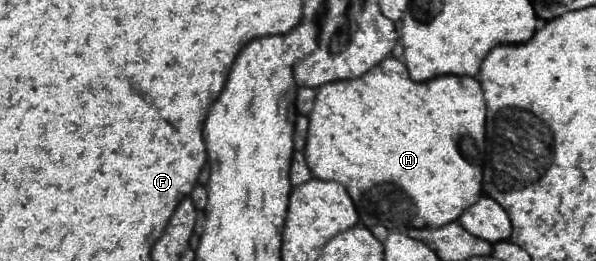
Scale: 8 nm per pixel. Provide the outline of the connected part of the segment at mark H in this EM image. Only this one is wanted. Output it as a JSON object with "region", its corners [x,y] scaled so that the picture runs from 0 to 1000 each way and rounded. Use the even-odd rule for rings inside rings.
{"region":[[[649,215],[639,245],[633,245],[629,261],[622,261],[619,276],[612,276],[602,299],[589,299],[589,307],[565,307],[565,314],[552,314],[532,337],[529,398],[518,452],[517,513],[512,552],[512,621],[515,644],[539,690],[565,690],[569,705],[579,713],[579,728],[586,736],[596,805],[602,820],[602,843],[612,874],[622,874],[629,858],[646,866],[649,881],[663,881],[663,889],[676,889],[683,874],[703,874],[706,858],[713,866],[743,866],[757,843],[763,843],[773,805],[787,797],[787,782],[797,782],[797,766],[804,759],[804,697],[800,697],[800,651],[797,651],[797,567],[814,548],[814,467],[817,414],[814,414],[814,383],[810,383],[810,352],[807,330],[797,299],[790,291],[737,291],[716,314],[696,314],[676,284],[683,261],[659,215]],[[676,736],[690,759],[690,766],[676,766]]]}

